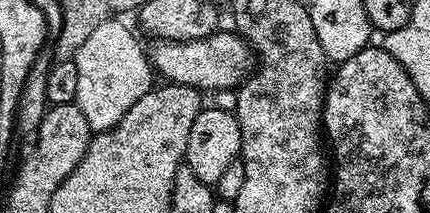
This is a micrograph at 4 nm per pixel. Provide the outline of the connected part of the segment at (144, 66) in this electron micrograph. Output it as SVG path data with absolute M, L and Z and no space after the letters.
M113 19L97 27L80 49L73 61L76 63L77 86L74 104L88 119L88 127L94 133L102 133L112 128L139 99L155 84L156 74L150 63L147 50L142 49L134 33L124 23L125 20Z

